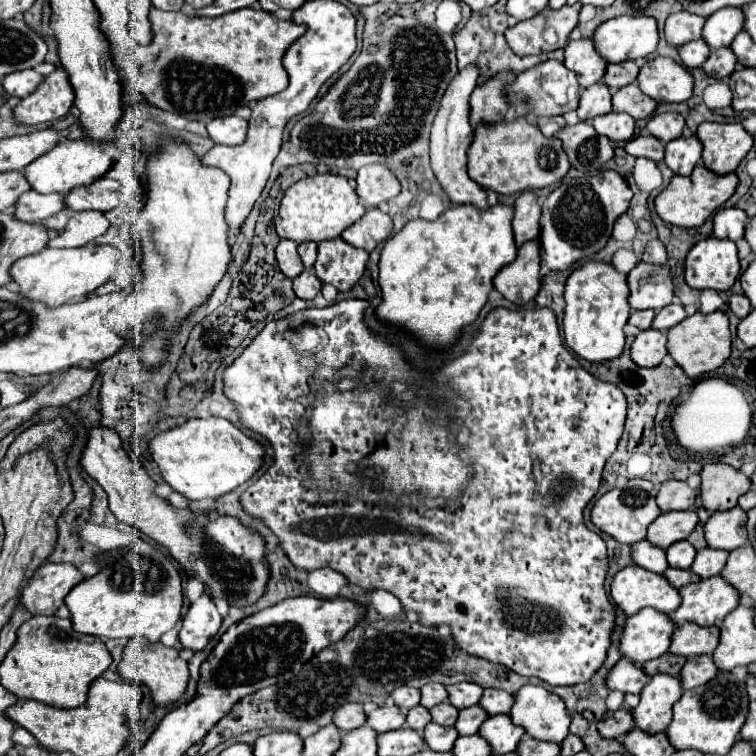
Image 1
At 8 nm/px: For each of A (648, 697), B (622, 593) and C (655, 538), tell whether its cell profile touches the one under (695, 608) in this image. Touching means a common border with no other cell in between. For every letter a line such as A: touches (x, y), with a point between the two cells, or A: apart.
A: apart
B: touches (679, 603)
C: apart

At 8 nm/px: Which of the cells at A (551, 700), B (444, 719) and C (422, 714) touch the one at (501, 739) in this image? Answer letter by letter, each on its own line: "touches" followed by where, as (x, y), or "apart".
A: touches (516, 725)
B: apart
C: apart

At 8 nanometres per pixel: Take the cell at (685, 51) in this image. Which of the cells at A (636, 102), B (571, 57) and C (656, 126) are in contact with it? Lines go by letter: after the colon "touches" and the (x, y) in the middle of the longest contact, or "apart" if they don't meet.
A: apart
B: apart
C: apart

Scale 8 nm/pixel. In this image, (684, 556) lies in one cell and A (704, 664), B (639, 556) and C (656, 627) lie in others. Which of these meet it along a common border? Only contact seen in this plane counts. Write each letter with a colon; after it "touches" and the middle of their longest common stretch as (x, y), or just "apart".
A: apart
B: touches (666, 559)
C: apart

